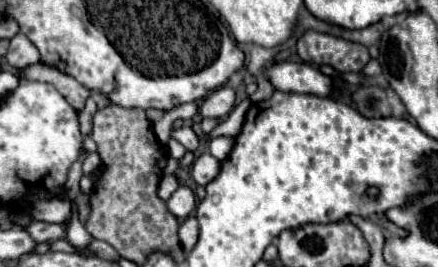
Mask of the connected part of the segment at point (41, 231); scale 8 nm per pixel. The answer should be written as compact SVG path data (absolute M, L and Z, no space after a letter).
M33 220L25 230L33 236L35 242L49 242L49 240L65 238L65 230L59 224L49 224L49 222Z

